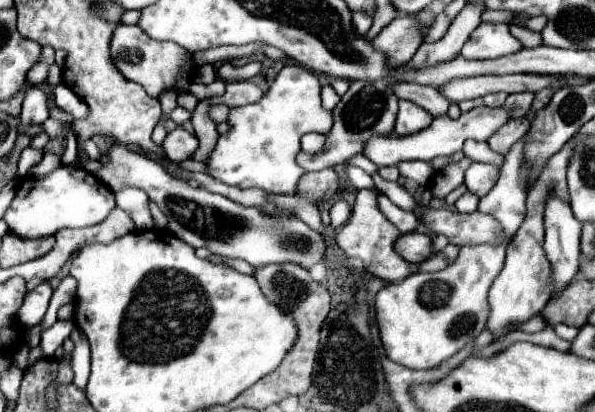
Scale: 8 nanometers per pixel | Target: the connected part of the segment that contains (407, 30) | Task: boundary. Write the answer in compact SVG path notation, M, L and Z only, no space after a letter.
M396 16L372 40L372 46L376 46L376 50L382 54L388 54L388 58L392 58L392 66L396 66L396 62L408 62L416 54L418 46L422 44L420 38L420 26L414 18Z

